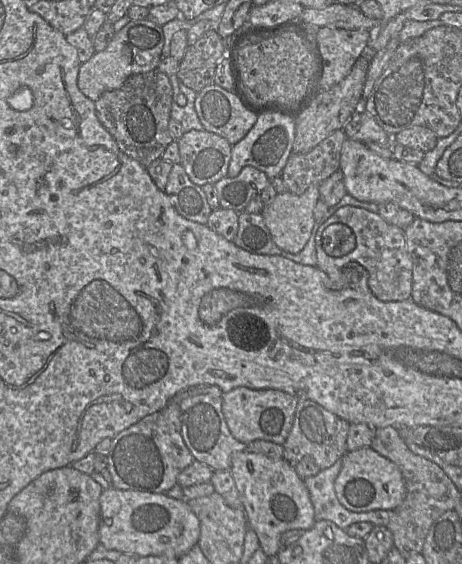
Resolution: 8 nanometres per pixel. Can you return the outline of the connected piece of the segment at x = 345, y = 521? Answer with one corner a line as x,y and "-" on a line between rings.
340,459
332,466
320,470
315,476
303,479
309,490
316,520
330,520
343,530
346,530
353,523
363,521
386,526
391,510
377,509
366,512
353,512
340,503
336,496
334,482
341,467
342,460

